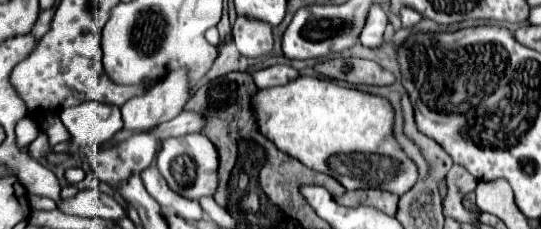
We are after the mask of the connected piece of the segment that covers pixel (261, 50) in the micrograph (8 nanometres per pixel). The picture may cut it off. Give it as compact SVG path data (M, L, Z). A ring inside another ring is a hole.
M238 16L232 28L232 36L238 52L246 58L258 58L274 52L272 28L266 22Z

